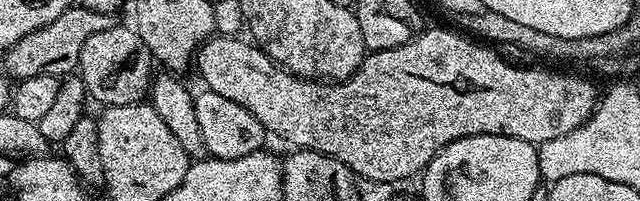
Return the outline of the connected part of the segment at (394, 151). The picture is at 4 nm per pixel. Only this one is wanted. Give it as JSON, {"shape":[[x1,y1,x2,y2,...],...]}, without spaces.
{"shape":[[429,29,417,34,412,41,406,45,400,45,394,49,374,49,366,52,365,58,361,60,361,66,343,81,326,81,324,79,310,79,307,77,296,77,288,69,278,65,266,55,264,49,260,49,252,40,244,39,240,36,222,37,214,35,208,41,201,44,197,50,195,58,195,70,199,76,205,80,204,88,215,95,223,95,223,99,231,99,231,103,239,103,239,107,244,107,246,111,251,111,259,123,263,123,266,134,282,137,285,141,290,141,290,146,299,149,310,149,316,153,327,155,331,159,339,159,339,163,346,165,357,177,367,179,379,179,380,181,392,181,400,183,408,177,416,178,435,159,435,155,440,149,446,149,451,143,459,139,468,137,478,137,479,135,499,135,500,137,514,137,531,141,534,145,542,145,547,139,559,139,559,135,567,135,567,131,575,131,585,120,592,115,599,102,599,89,589,81,584,81,581,77,572,77,569,73,552,73,549,69,516,69,513,65,508,65,497,53,492,53,490,46,485,43,478,43,470,39,464,32,452,33,449,29]]}

